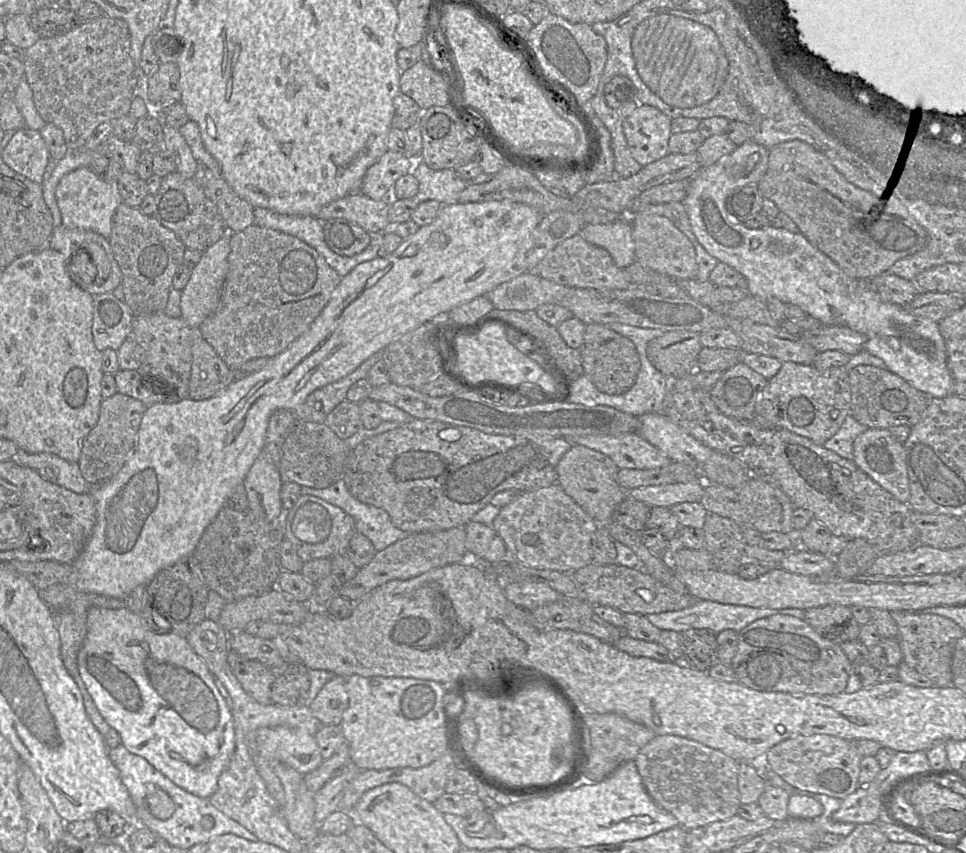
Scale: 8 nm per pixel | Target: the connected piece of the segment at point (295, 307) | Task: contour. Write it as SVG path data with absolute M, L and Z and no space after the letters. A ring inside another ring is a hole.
M251 225L240 232L230 233L230 235L231 251L228 257L228 272L221 289L219 305L216 311L201 323L199 328L203 338L213 347L218 356L228 367L235 369L247 361L262 357L273 358L286 350L309 329L313 321L320 315L324 307L328 304L333 291L340 283L341 277L314 248L289 234L270 228Z

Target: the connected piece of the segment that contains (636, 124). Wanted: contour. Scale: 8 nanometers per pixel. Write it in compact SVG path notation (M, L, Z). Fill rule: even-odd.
M639 104L636 110L623 119L623 129L633 158L645 166L666 156L671 132L671 119L659 109Z

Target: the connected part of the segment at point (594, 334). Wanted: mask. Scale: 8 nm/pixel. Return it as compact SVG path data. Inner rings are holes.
M585 324L580 348L581 362L586 374L597 389L610 395L627 392L635 384L640 371L640 357L634 343L603 324Z

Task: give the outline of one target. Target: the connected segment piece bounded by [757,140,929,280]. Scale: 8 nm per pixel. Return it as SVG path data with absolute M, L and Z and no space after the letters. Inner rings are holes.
M799 140L786 141L770 149L768 168L763 178L757 184L757 188L763 198L773 201L780 211L788 215L795 222L799 228L799 233L801 233L816 249L833 260L848 276L855 279L869 280L872 277L886 273L895 262L923 250L929 242L927 231L910 215L905 202L900 196L874 194L854 186L834 168L824 154L815 150L809 144Z

